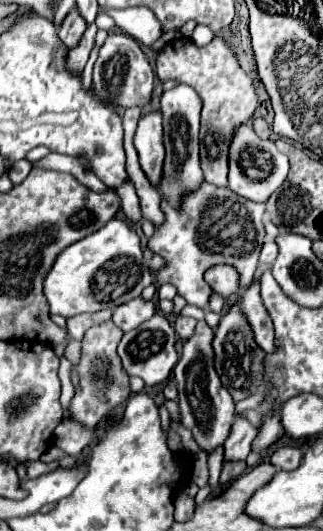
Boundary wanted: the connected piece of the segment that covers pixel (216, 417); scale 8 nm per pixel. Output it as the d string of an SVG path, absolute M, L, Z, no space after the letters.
M197 321L193 337L183 341L181 357L173 369L173 375L177 381L177 391L179 391L179 407L183 413L181 423L193 431L195 441L207 453L213 451L217 445L225 443L229 429L231 429L231 423L235 419L233 417L235 403L231 399L229 391L223 389L219 375L215 373L215 367L213 367L215 353L213 353L211 341L213 341L213 329L205 321Z

